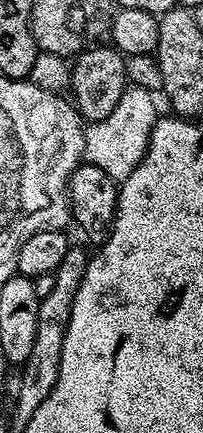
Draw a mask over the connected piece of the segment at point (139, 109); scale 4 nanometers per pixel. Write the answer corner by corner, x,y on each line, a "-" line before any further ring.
126,86
123,97
119,97
119,105
111,109
111,114
103,117
103,121
89,123
85,128
85,153
84,162
95,165
107,173
115,181
126,179
143,161
143,157
149,148
151,129
159,118
154,92
147,88

